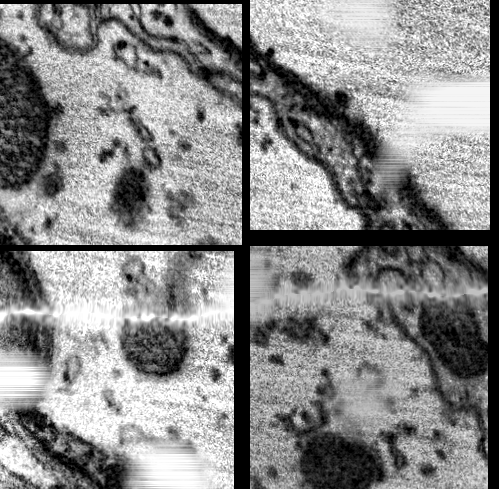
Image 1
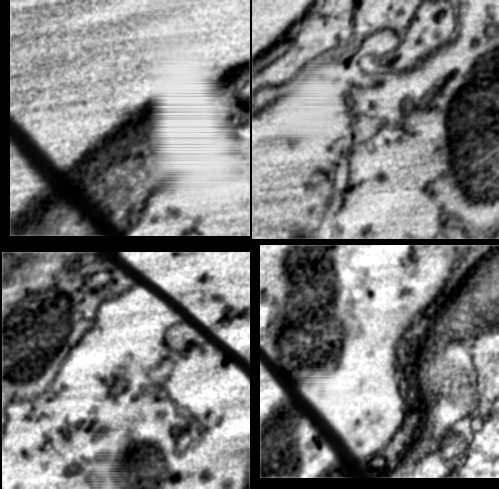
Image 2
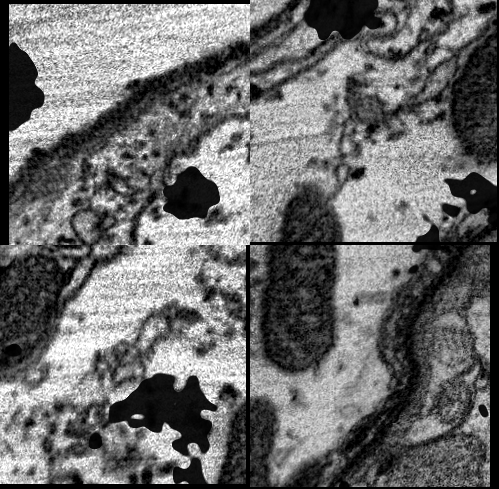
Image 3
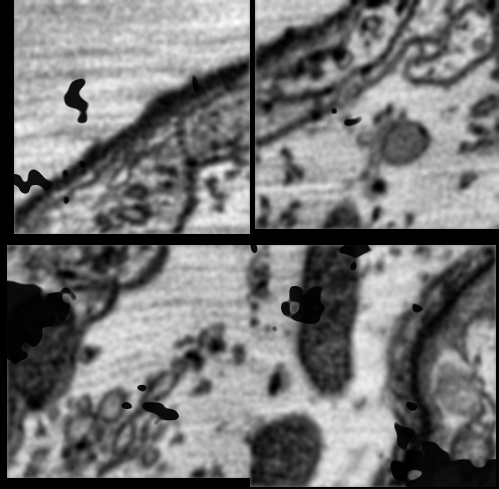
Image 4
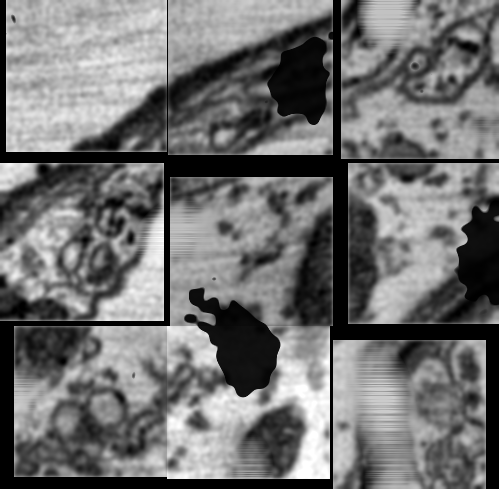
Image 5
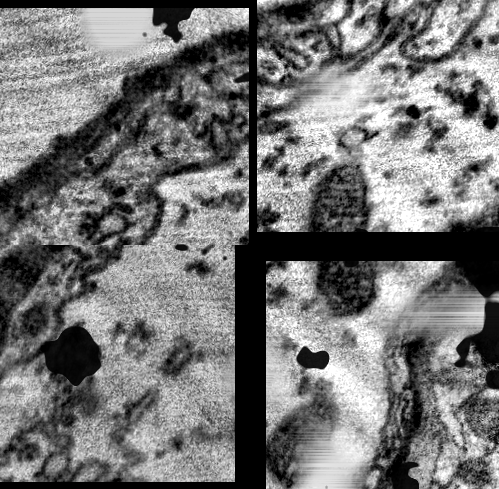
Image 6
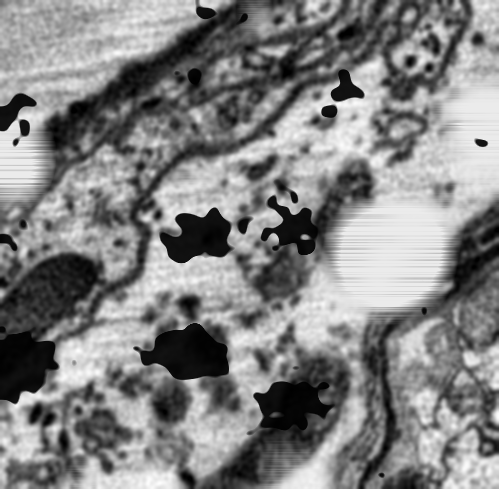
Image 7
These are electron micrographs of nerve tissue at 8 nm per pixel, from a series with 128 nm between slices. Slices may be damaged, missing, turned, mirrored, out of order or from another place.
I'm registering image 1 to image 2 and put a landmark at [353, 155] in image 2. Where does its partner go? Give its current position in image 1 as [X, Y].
[135, 132]

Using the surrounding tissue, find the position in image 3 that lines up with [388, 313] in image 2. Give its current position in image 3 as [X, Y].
[386, 300]

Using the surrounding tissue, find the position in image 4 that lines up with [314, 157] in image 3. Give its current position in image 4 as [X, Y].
[345, 195]

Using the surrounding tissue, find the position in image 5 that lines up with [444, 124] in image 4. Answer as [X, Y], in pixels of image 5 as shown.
[444, 144]

